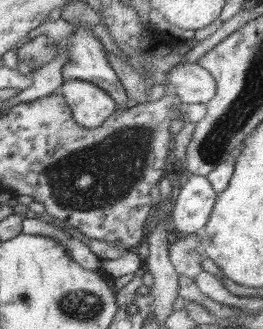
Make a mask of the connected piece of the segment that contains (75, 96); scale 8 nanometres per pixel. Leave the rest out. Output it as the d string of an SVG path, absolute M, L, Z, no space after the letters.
M72 79L59 87L73 120L86 129L98 127L115 112L114 100L97 85Z

